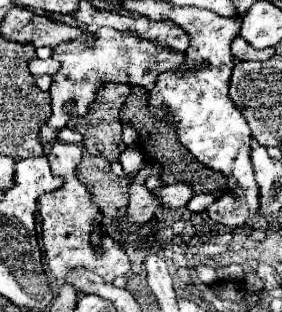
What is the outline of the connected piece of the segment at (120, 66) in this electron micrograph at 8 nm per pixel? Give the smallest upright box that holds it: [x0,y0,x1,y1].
[40,28,184,146]

